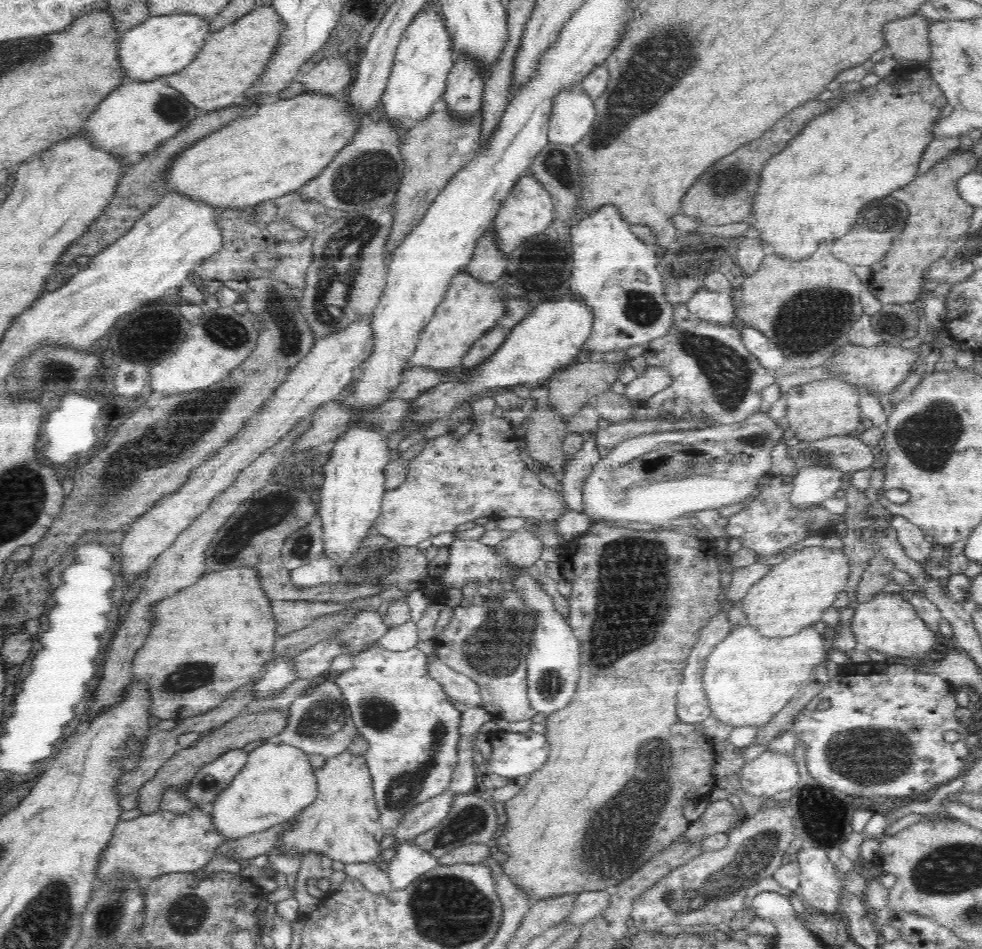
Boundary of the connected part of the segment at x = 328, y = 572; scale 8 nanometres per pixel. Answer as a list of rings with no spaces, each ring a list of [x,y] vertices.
[[[322,552],[316,560],[291,571],[291,583],[298,590],[302,590],[302,588],[310,588],[319,584],[334,583],[338,574],[339,571],[336,571],[333,566],[333,560],[327,558]]]

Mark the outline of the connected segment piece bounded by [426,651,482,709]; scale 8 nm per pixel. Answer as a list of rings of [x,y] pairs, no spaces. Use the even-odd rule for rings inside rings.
[[[435,651],[436,655],[434,657],[428,656],[428,673],[434,677],[434,680],[438,681],[444,689],[444,692],[449,696],[451,700],[453,700],[457,705],[462,708],[474,708],[480,707],[482,704],[482,697],[479,691],[479,686],[472,679],[456,672],[453,668],[446,666],[437,656],[437,651]]]

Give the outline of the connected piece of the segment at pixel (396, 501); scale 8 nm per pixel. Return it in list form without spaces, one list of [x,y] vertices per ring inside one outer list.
[[[473,414],[453,432],[429,439],[408,466],[404,484],[385,490],[381,500],[381,511],[376,518],[373,532],[388,537],[390,543],[402,546],[418,546],[422,540],[430,539],[442,532],[472,525],[476,518],[499,519],[520,516],[530,523],[544,524],[557,521],[565,508],[565,500],[560,489],[546,488],[538,474],[526,466],[520,455],[519,437],[504,417],[491,414]]]

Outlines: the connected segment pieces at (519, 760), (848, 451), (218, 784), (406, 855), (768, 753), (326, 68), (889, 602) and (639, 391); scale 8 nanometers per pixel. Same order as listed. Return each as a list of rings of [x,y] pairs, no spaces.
[[[532,730],[525,733],[492,732],[490,744],[491,758],[479,769],[484,774],[496,774],[507,779],[540,770],[550,754],[545,735]]]
[[[836,435],[811,441],[800,441],[798,444],[789,446],[787,455],[796,463],[796,469],[812,467],[813,465],[834,467],[842,473],[856,473],[868,469],[875,462],[872,448],[856,437],[848,435]]]
[[[243,748],[228,750],[200,768],[184,788],[185,798],[197,804],[213,804],[218,794],[232,784],[232,778],[244,768],[249,753]]]
[[[406,842],[397,847],[392,859],[385,868],[393,890],[408,888],[419,877],[422,878],[425,873],[439,866],[439,860],[433,854],[424,851],[414,842]]]
[[[769,748],[742,767],[739,776],[743,791],[764,798],[791,790],[800,778],[794,757],[772,752]]]
[[[346,57],[324,58],[306,69],[299,77],[303,92],[330,96],[345,93],[352,84],[351,70]]]
[[[878,593],[865,604],[858,605],[851,630],[862,646],[892,657],[930,659],[943,648],[941,635],[934,633],[917,616],[916,610],[900,593]]]
[[[648,367],[642,375],[626,384],[624,397],[634,404],[643,404],[650,396],[668,388],[672,384],[671,376],[666,369]]]

